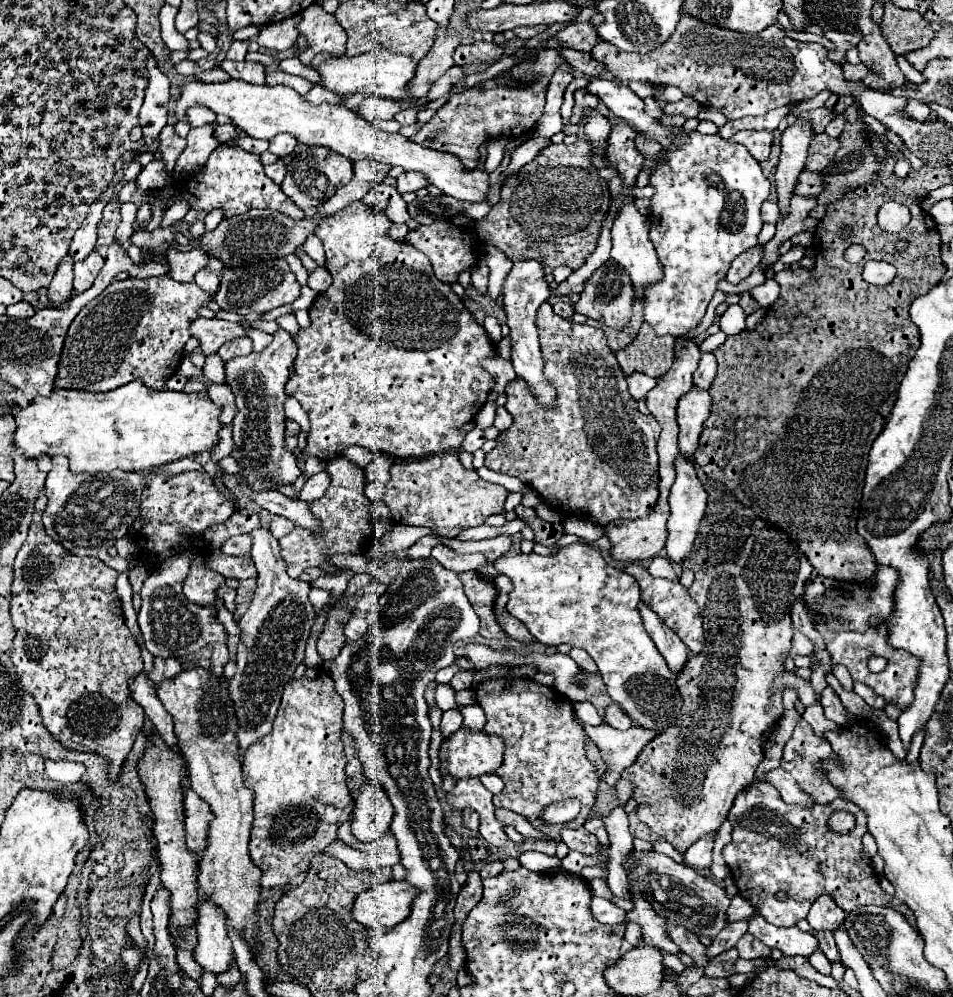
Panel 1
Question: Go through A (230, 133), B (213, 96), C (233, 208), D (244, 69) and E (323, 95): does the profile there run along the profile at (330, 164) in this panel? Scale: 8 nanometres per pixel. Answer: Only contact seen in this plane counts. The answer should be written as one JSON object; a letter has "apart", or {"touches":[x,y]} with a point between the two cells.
{"A":"apart","B":{"touches":[329,149]},"C":{"touches":[292,199]},"D":"apart","E":"apart"}

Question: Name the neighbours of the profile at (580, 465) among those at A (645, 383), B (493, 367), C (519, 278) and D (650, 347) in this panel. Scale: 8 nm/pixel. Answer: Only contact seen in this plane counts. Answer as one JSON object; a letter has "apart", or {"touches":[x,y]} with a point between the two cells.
{"A":{"touches":[628,389]},"B":{"touches":[507,384]},"C":{"touches":[542,369]},"D":{"touches":[619,364]}}

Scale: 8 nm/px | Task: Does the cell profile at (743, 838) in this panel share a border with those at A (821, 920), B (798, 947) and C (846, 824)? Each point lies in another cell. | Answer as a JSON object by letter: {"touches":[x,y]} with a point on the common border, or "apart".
{"A":{"touches":[834,900]},"B":{"touches":[772,923]},"C":{"touches":[837,832]}}

